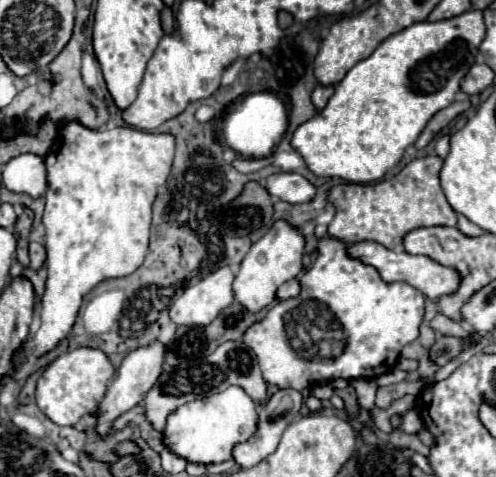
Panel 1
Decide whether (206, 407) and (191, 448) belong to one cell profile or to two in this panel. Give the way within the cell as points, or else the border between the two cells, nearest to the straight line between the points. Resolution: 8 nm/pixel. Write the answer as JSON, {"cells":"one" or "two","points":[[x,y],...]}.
{"cells":"one","points":[[204,428]]}

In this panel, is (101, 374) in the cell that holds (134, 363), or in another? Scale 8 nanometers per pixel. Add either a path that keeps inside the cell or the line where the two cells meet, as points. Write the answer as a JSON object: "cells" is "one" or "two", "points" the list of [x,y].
{"cells":"two","points":[[94,414],[95,412],[97,412],[101,400],[103,400],[105,394],[107,393],[108,385],[110,385],[112,379],[116,376],[117,366]]}

